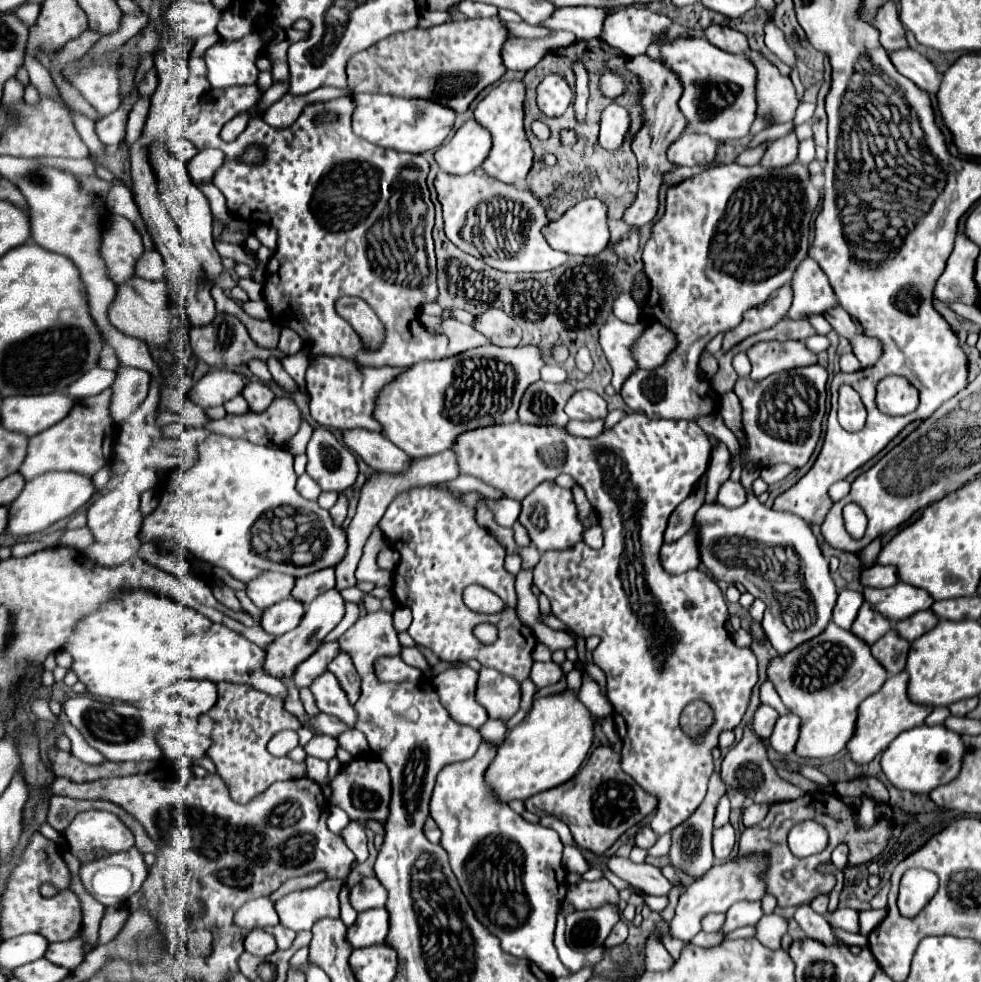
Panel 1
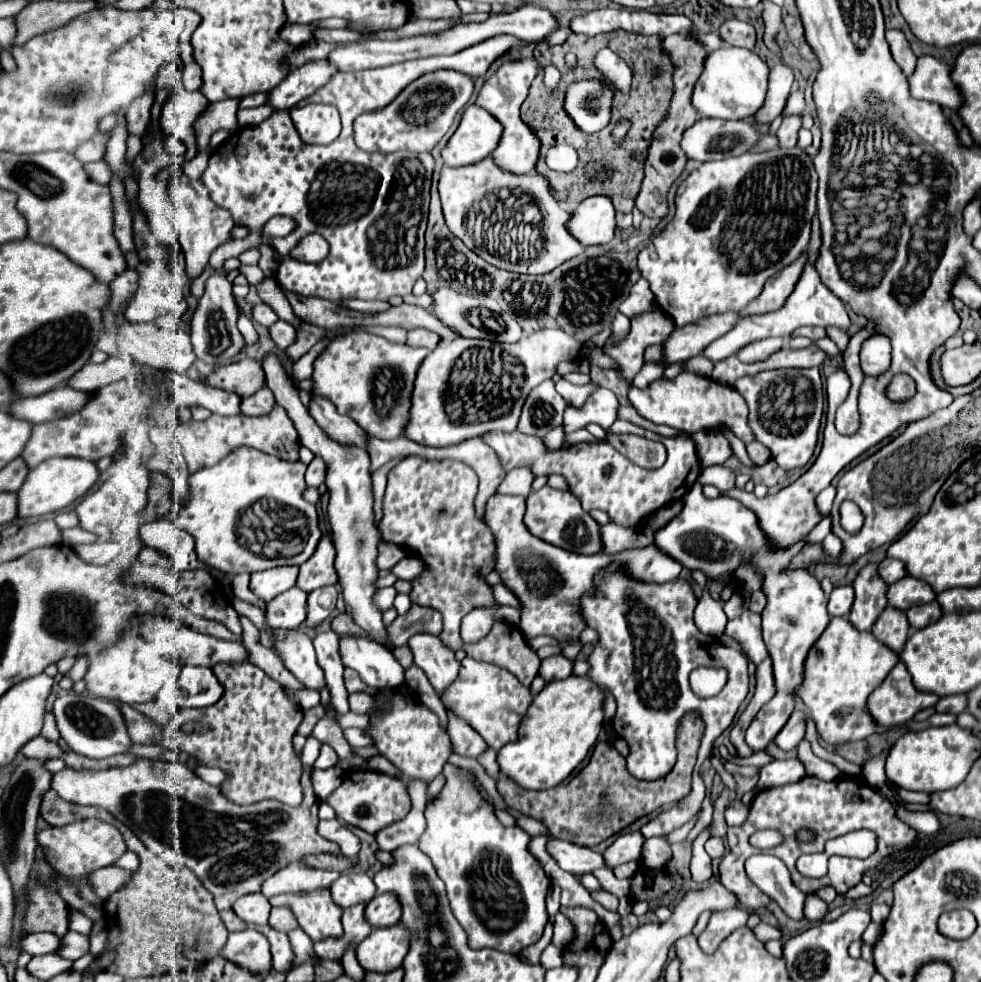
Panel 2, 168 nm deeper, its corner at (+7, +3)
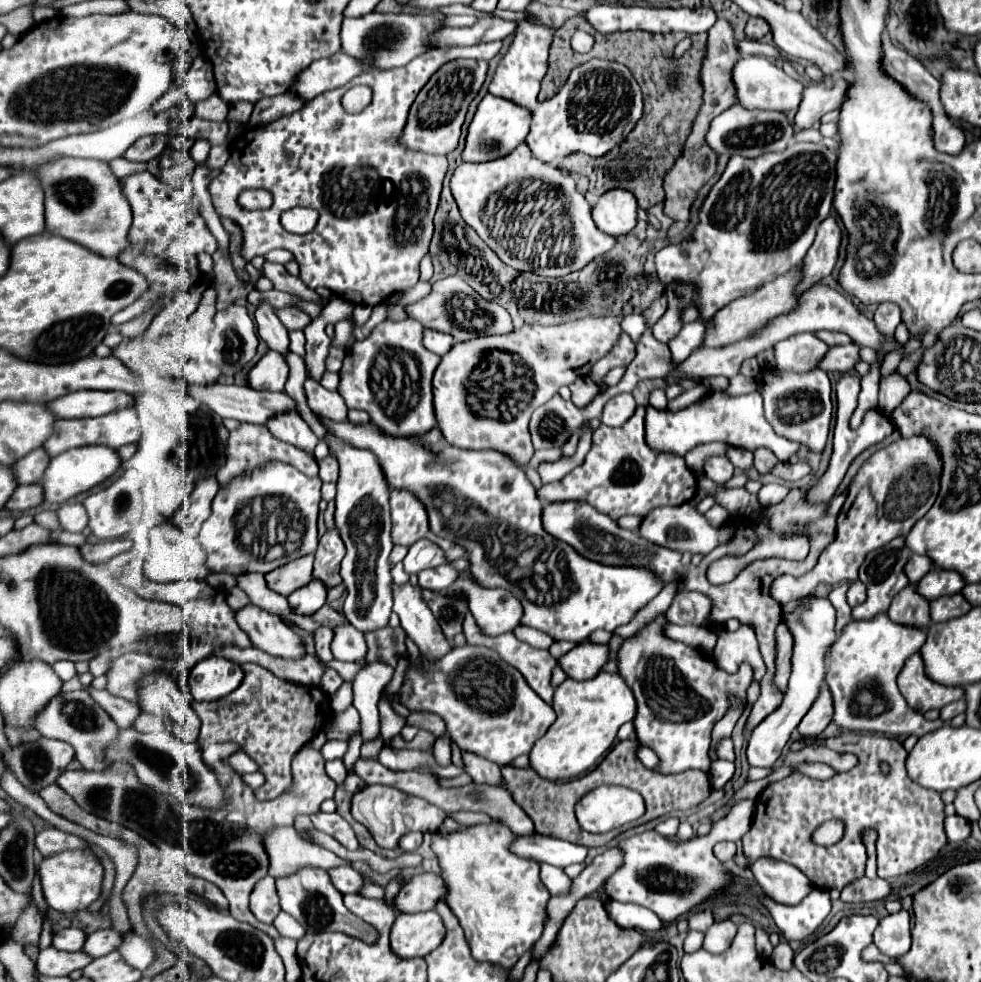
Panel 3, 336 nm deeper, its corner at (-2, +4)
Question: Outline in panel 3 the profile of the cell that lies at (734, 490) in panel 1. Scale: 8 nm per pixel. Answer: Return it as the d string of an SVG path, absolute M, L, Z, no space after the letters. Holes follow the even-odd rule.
M714 456L706 460L704 472L710 480L724 484L734 476L734 464L730 464L730 460L726 460L726 456Z

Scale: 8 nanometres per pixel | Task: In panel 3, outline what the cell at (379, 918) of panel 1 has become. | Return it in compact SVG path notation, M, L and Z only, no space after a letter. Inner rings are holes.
M420 874L420 876L408 880L400 888L400 892L392 900L392 904L398 912L408 912L408 914L426 912L426 910L434 908L438 896L444 896L444 890L446 888L444 888L444 882L440 876Z

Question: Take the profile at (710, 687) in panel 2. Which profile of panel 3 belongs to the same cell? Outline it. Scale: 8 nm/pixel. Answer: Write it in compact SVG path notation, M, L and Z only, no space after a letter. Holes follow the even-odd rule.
M744 624L736 632L724 630L718 636L714 648L714 662L728 674L736 674L742 662L752 664L754 680L760 680L766 674L766 664L758 650L756 632L752 626L744 626Z

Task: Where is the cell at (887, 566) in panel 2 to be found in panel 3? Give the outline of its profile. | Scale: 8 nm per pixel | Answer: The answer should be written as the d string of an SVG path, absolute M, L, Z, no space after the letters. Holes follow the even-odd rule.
M912 554L910 556L910 560L906 562L906 566L904 566L904 574L908 576L908 580L914 584L914 582L918 582L926 572L930 572L932 570L932 564L930 564L930 560L926 560L926 556L918 556L918 554Z

